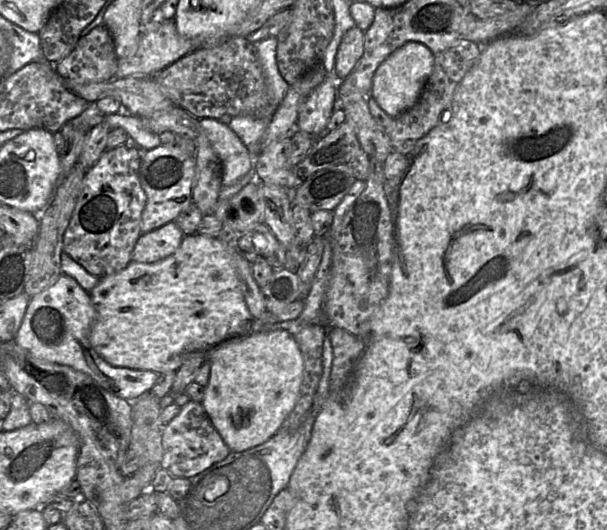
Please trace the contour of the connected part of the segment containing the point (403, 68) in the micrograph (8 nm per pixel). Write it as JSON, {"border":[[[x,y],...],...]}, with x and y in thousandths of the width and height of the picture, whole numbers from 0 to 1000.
{"border":[[[684,77],[671,79],[624,125],[613,153],[610,183],[644,223],[652,223],[687,192],[713,134],[713,123],[715,102],[702,85]]]}

